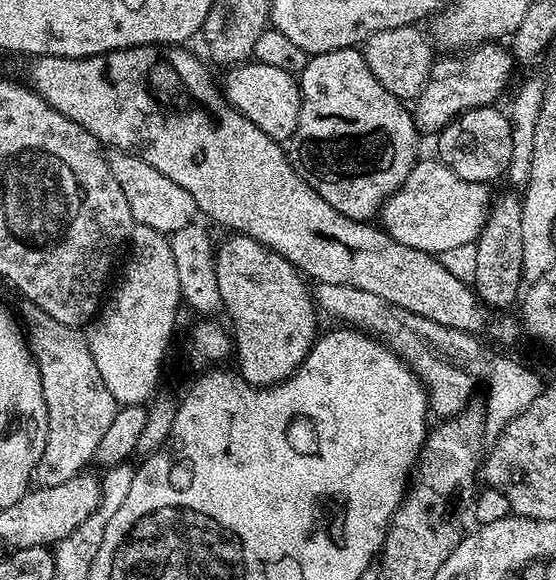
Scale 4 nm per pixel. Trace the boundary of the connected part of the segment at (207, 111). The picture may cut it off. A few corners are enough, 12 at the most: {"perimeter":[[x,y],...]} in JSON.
{"perimeter":[[181,45],[27,83],[317,283],[477,335],[430,252],[339,213]]}

